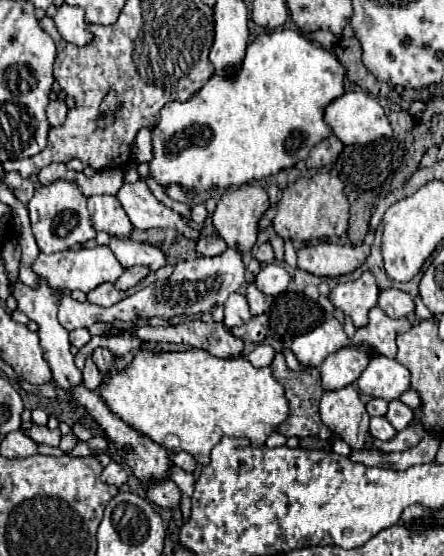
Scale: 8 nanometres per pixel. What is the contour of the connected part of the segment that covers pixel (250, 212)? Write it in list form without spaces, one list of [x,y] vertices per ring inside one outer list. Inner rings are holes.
[[[246,183],[242,187],[232,187],[232,189],[224,191],[224,195],[220,197],[220,201],[216,205],[216,211],[212,215],[214,229],[226,241],[226,245],[230,249],[236,249],[238,253],[248,253],[258,237],[258,221],[268,207],[270,207],[268,195],[260,185]]]

